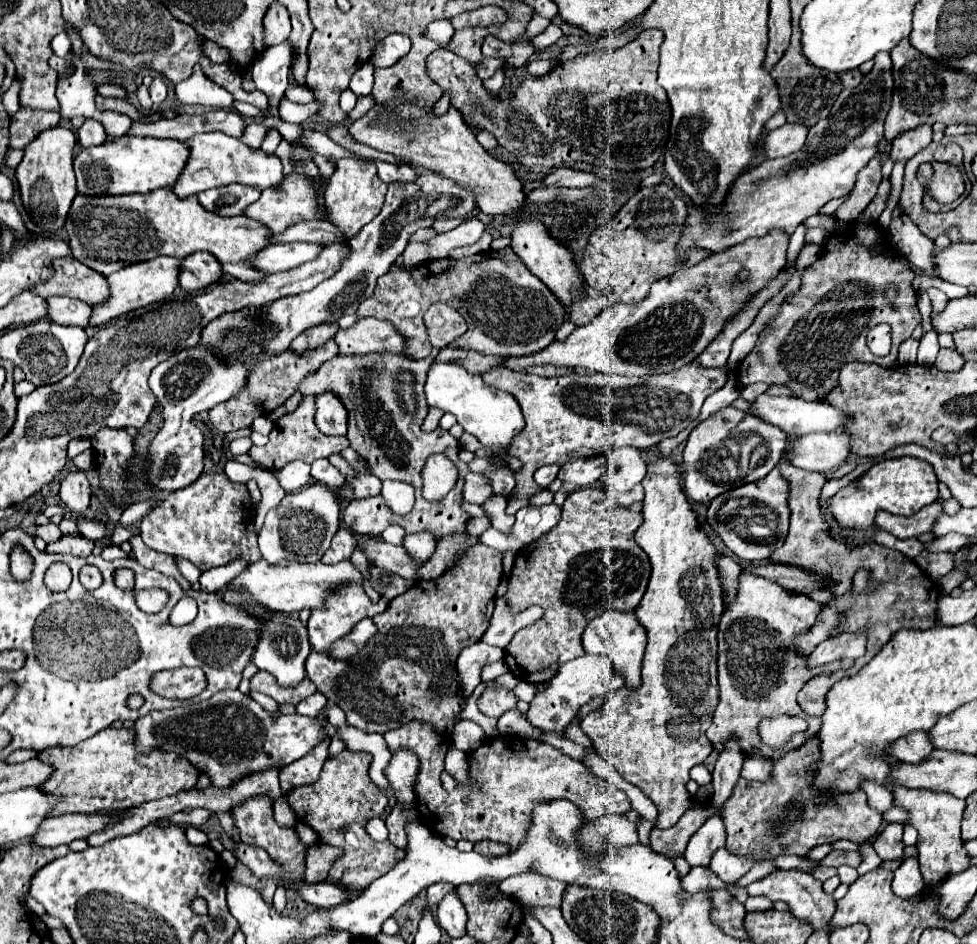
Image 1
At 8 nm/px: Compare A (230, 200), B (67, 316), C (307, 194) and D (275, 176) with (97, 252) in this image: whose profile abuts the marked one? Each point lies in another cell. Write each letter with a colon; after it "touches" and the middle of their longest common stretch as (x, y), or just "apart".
A: touches (214, 212)
B: apart
C: touches (258, 222)
D: touches (177, 195)

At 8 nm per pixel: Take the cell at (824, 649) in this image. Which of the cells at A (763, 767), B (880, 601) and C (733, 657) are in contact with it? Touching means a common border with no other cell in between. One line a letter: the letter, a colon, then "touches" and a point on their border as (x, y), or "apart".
A: apart
B: touches (841, 634)
C: touches (808, 665)

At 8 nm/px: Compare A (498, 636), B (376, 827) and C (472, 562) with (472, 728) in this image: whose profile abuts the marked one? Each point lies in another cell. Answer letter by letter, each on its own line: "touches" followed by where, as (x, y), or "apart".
A: apart
B: apart
C: touches (453, 728)

